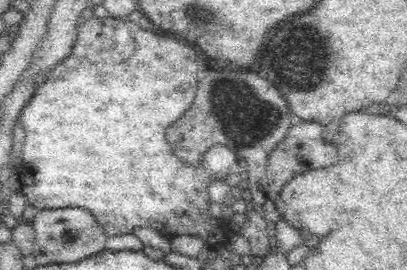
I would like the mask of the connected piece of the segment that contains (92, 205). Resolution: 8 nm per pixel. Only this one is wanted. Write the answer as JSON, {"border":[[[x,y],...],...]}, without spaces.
{"border":[[[92,16],[80,21],[78,24],[78,44],[74,48],[74,54],[60,64],[50,78],[38,88],[38,92],[30,104],[22,110],[21,121],[26,133],[25,144],[21,153],[16,158],[16,167],[20,169],[22,186],[20,191],[28,199],[29,204],[38,210],[54,210],[58,208],[83,208],[91,212],[96,220],[104,227],[109,236],[122,236],[134,232],[136,228],[152,228],[167,237],[178,235],[194,235],[201,238],[206,246],[216,251],[222,250],[228,238],[234,234],[232,226],[224,223],[221,218],[217,219],[210,212],[209,206],[213,202],[209,194],[210,186],[214,182],[225,180],[228,174],[241,173],[247,170],[248,162],[244,156],[236,153],[232,148],[212,144],[200,158],[197,165],[184,164],[178,156],[172,154],[170,142],[164,138],[164,132],[178,114],[188,110],[190,102],[194,100],[196,92],[196,64],[194,64],[194,50],[190,46],[184,46],[180,40],[172,36],[162,36],[160,32],[146,30],[137,22],[116,19],[112,16],[100,18]]]}

